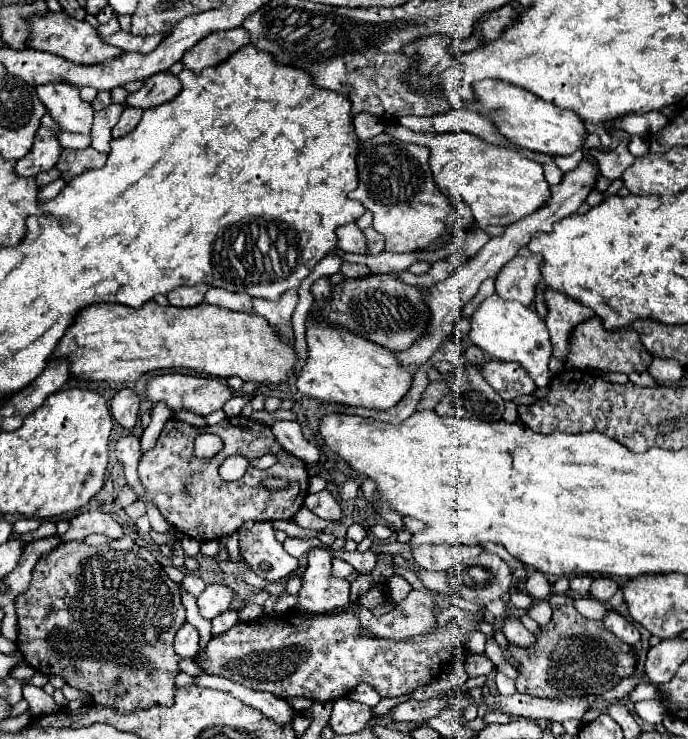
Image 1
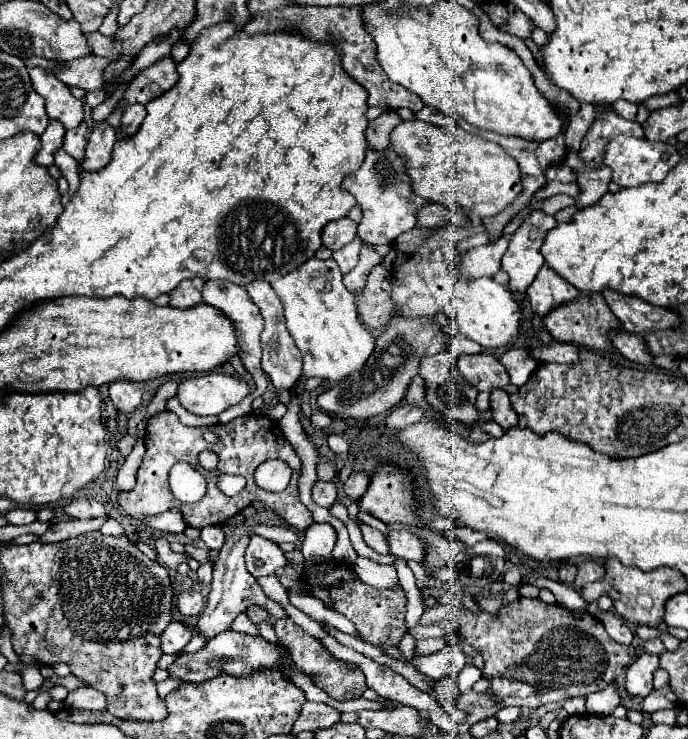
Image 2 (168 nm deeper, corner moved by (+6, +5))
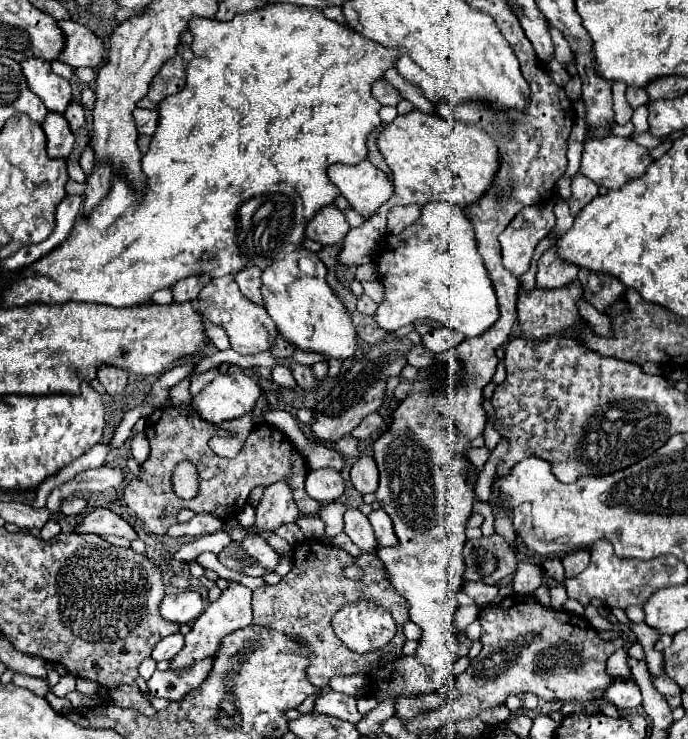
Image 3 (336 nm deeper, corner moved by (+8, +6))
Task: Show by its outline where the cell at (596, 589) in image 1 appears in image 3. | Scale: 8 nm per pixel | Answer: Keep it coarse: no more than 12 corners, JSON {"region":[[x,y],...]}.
{"region":[[589,551],[563,557],[565,577],[573,579],[589,565]]}

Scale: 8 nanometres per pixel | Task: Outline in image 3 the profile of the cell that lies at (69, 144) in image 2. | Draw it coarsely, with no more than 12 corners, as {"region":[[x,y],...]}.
{"region":[[71,101],[65,119],[75,133],[85,125],[85,111]]}

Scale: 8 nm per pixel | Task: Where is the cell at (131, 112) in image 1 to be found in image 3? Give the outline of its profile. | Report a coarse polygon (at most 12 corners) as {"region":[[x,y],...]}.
{"region":[[135,109],[133,119],[139,133],[151,135],[157,127],[157,113]]}

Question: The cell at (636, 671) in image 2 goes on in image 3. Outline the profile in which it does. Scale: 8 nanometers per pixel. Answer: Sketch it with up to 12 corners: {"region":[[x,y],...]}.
{"region":[[615,679],[601,703],[619,711],[641,705],[641,689],[633,679]]}

